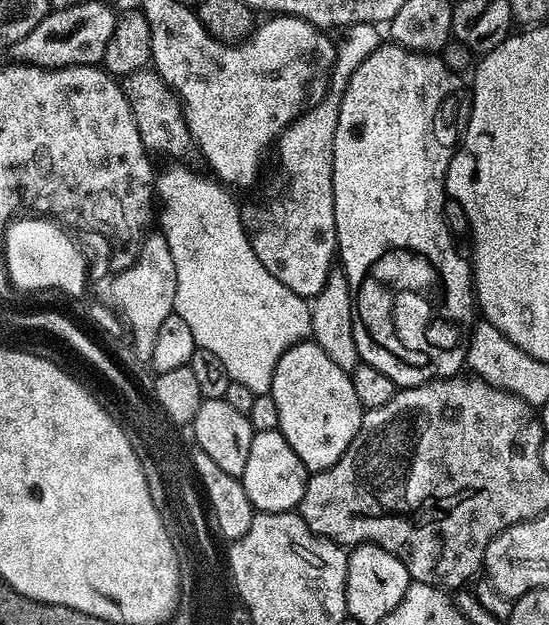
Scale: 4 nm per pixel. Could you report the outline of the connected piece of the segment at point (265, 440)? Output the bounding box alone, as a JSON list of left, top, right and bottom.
[240,430,308,512]

